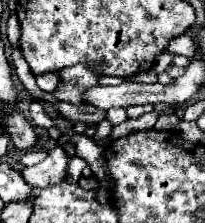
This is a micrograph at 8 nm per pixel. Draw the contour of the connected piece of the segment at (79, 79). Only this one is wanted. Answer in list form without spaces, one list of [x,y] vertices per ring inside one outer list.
[[[74,65],[60,71],[60,85],[54,91],[54,97],[68,101],[72,105],[82,105],[82,95],[88,87],[98,85],[98,73],[90,65]]]

